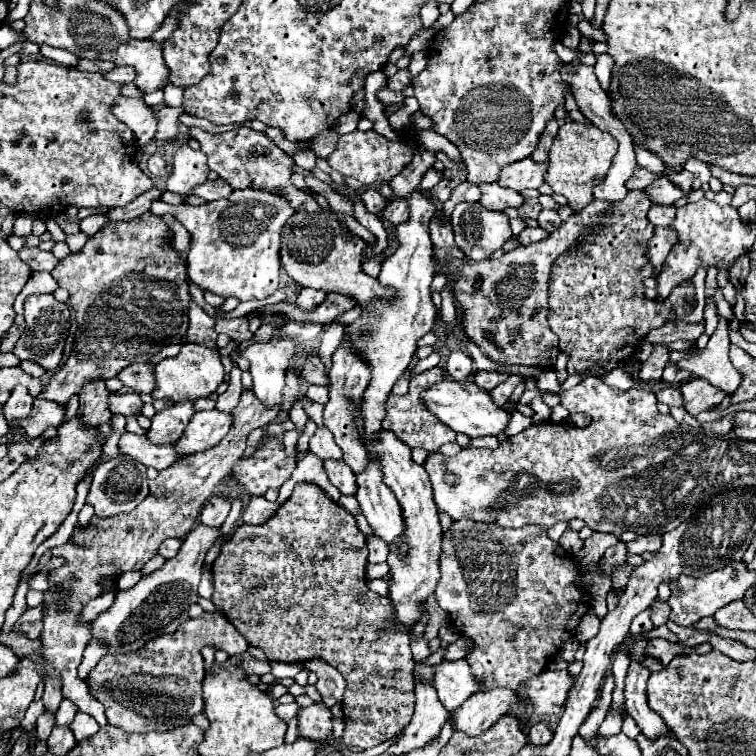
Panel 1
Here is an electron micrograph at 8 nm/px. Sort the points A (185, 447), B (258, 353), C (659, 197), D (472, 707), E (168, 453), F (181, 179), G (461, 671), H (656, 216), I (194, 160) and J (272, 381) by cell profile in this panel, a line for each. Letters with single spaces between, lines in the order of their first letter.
A
B J
C
D
E
F I
G
H

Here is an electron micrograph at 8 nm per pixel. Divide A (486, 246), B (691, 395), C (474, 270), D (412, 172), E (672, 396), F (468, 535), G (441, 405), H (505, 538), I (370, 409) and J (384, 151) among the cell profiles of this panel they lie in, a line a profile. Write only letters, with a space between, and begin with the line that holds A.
A
B
C
D
E
F H
G
I
J

